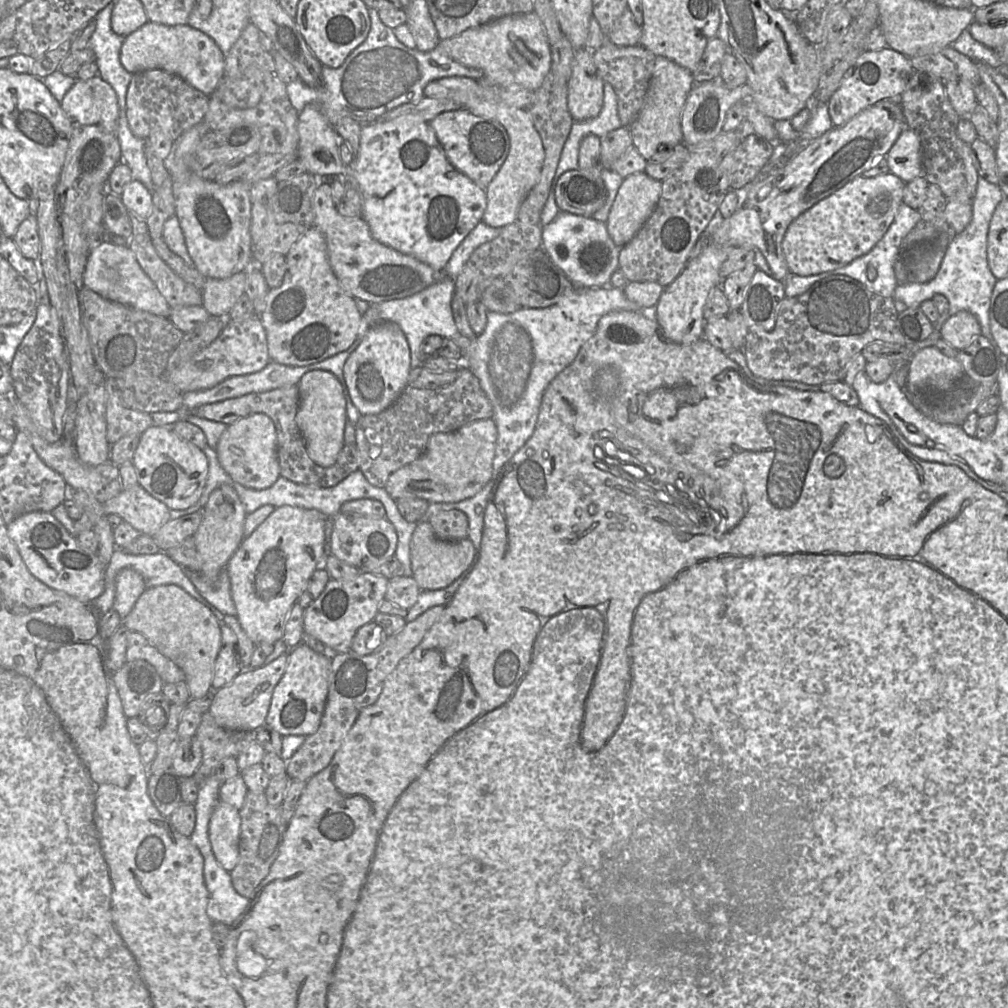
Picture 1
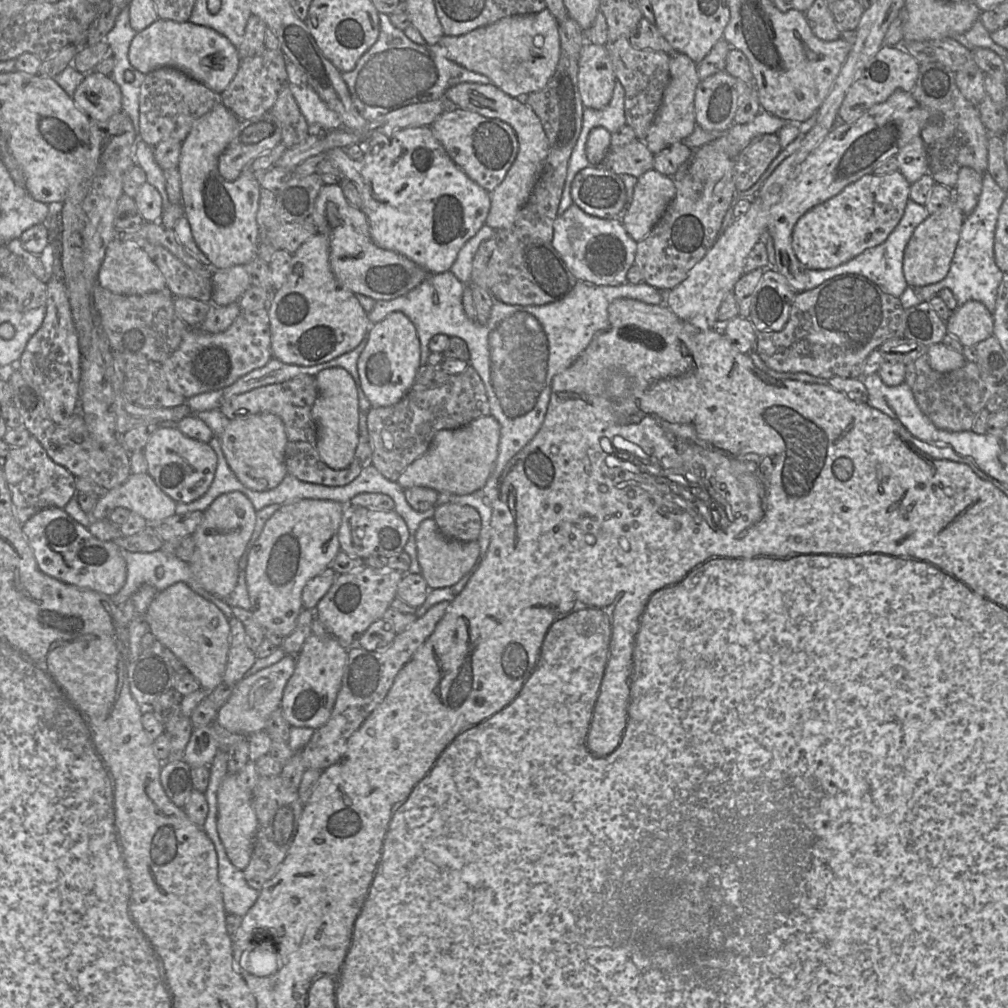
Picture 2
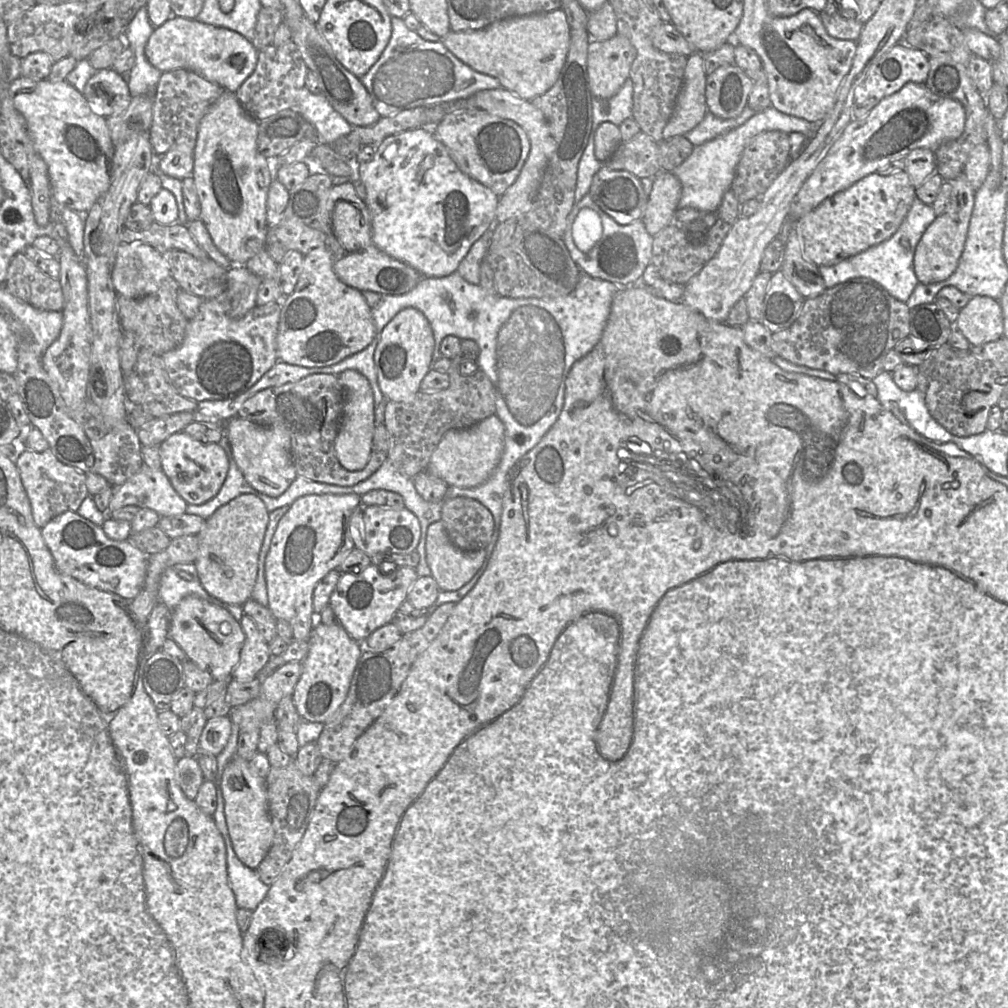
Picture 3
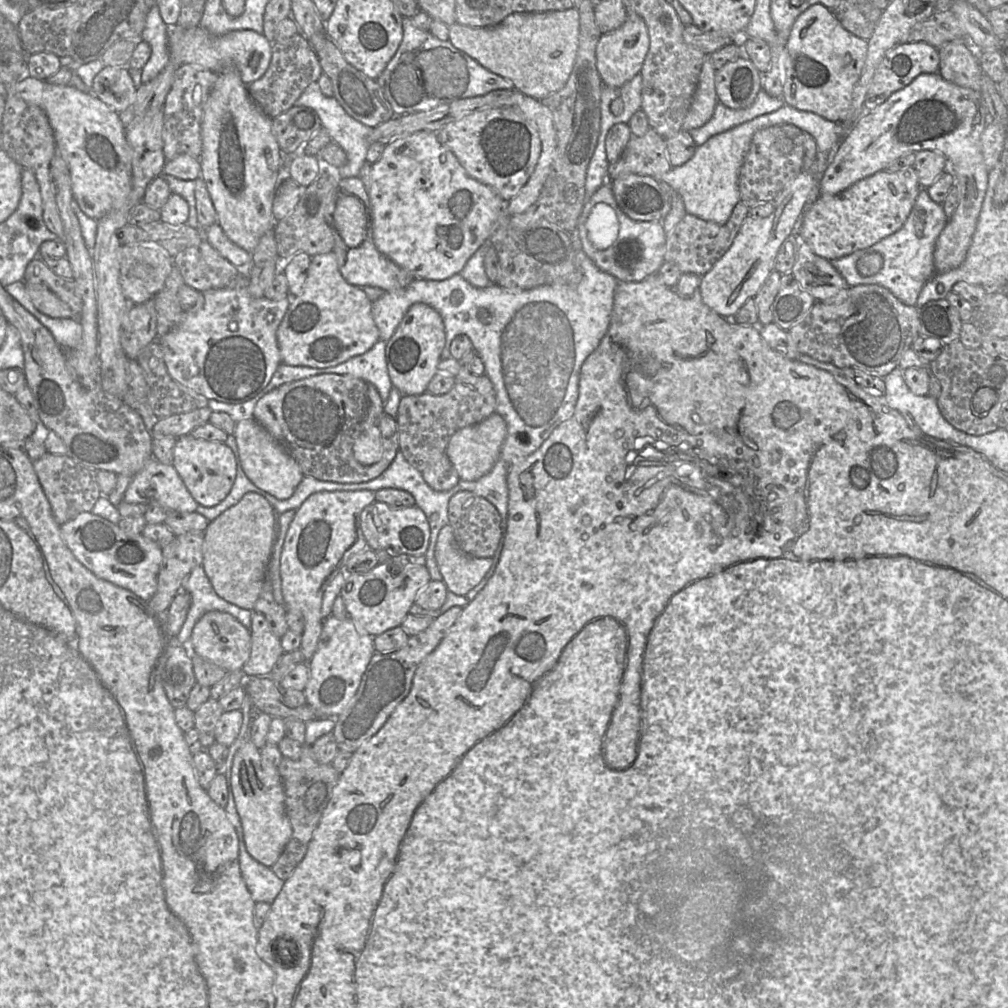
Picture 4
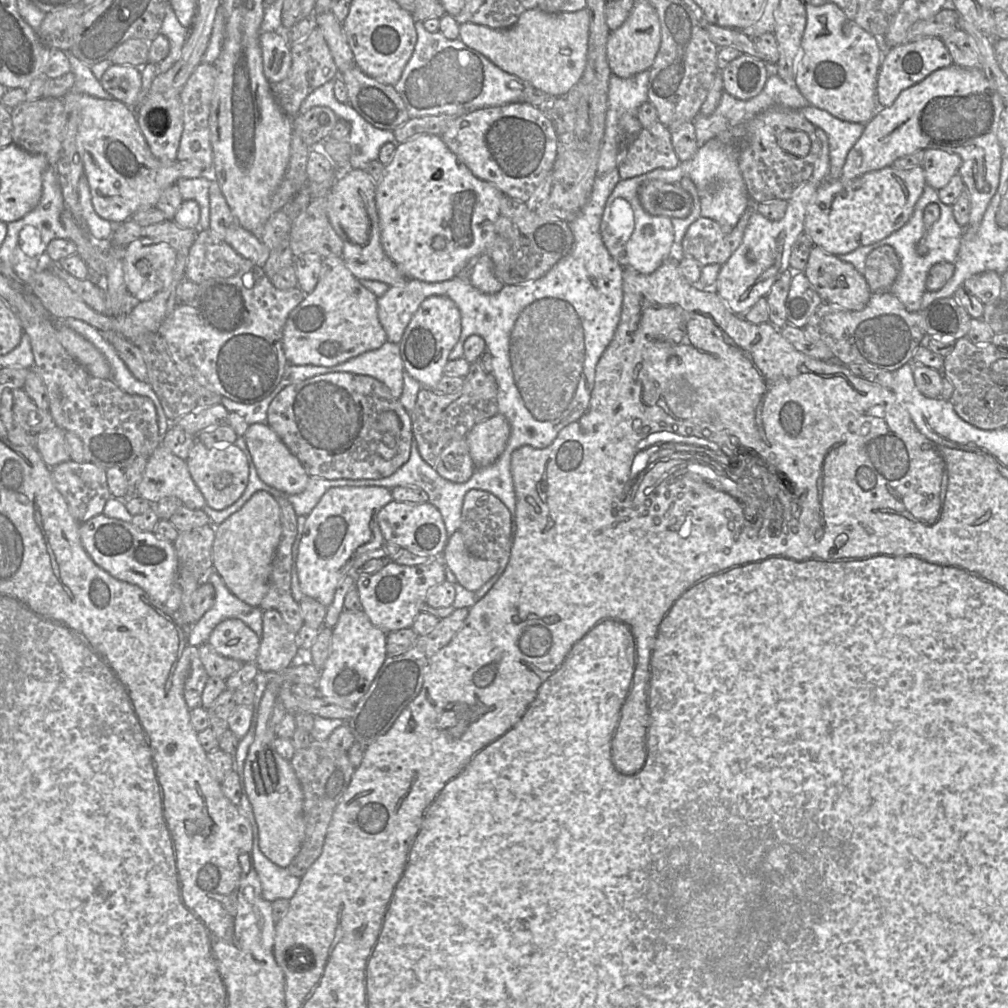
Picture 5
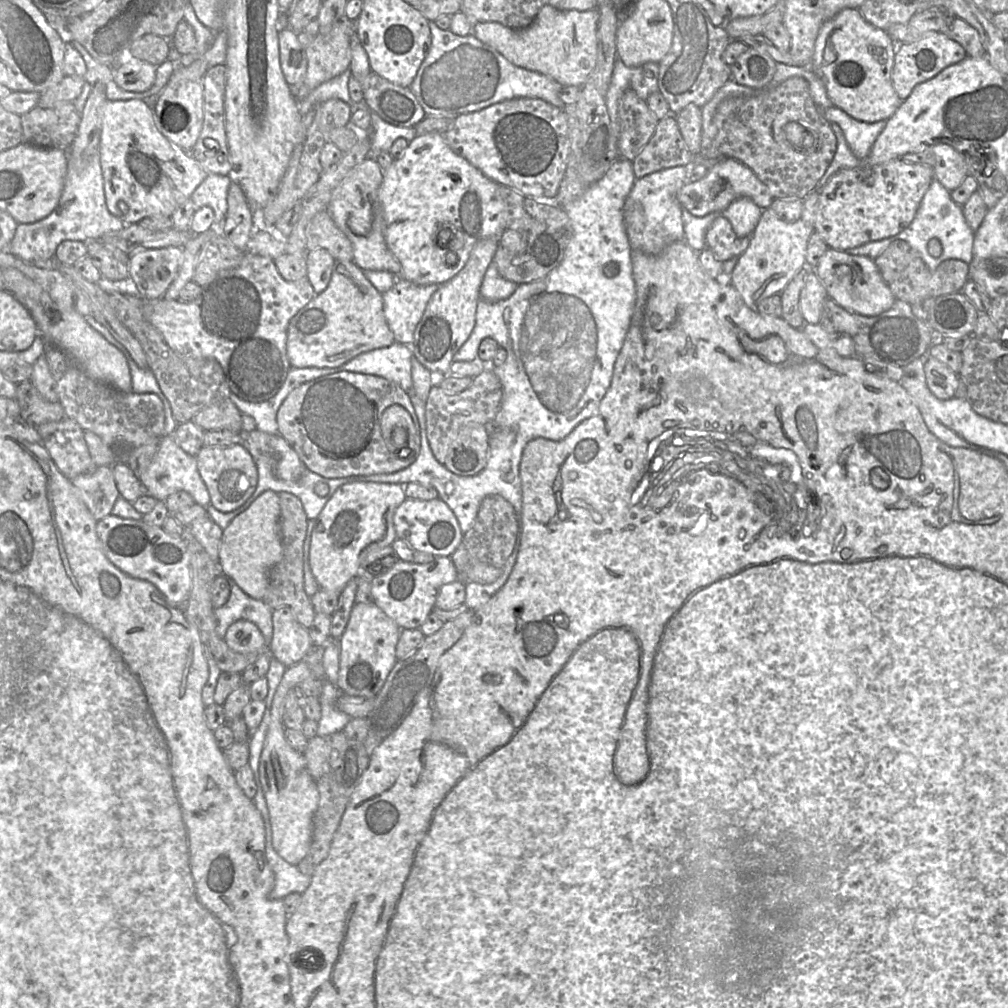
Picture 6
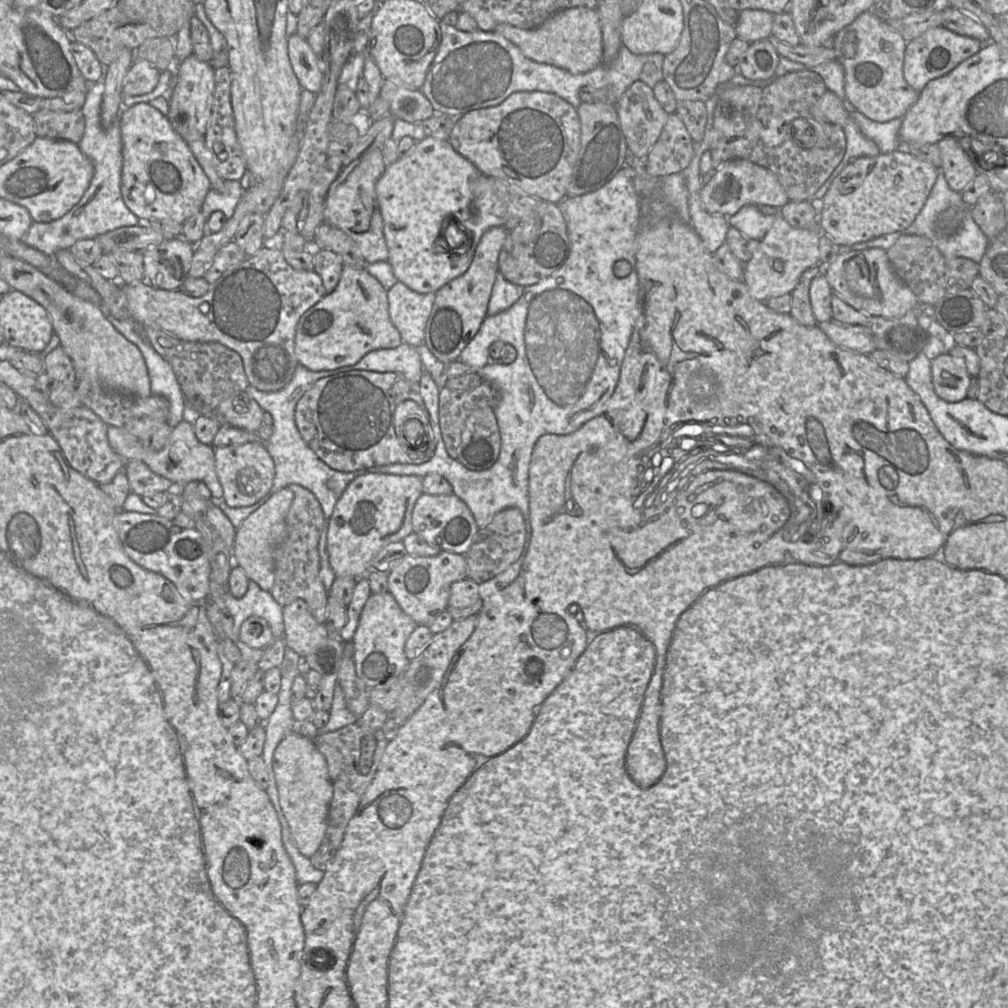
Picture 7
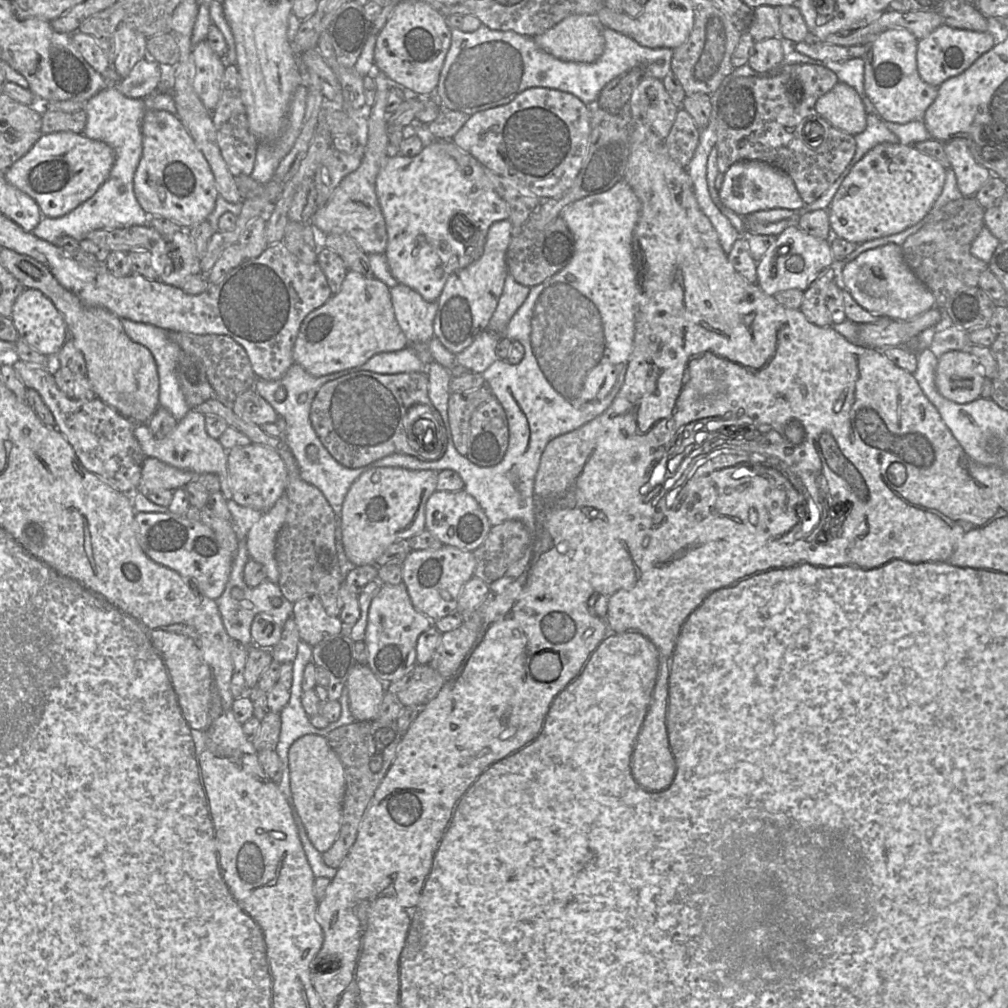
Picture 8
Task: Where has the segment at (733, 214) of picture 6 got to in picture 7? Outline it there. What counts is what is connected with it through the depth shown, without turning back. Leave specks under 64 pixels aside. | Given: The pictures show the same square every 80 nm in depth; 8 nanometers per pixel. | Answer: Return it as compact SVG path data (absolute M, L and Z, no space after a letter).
M746 205L728 218L729 224L744 236L761 240L771 229L777 216L765 215L755 205Z

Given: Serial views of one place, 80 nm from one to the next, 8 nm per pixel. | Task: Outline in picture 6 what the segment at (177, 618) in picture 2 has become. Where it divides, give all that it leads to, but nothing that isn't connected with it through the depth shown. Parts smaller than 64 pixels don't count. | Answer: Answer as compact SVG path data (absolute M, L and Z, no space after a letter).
M238 620L226 630L223 640L227 646L238 653L259 653L267 649L267 641L253 622Z

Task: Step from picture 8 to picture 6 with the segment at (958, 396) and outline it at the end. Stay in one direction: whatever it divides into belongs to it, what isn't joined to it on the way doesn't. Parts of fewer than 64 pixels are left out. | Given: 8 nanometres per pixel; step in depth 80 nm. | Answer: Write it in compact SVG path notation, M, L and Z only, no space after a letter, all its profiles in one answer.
M928 358L925 366L926 383L933 395L940 400L956 396L960 384L958 373L934 358Z

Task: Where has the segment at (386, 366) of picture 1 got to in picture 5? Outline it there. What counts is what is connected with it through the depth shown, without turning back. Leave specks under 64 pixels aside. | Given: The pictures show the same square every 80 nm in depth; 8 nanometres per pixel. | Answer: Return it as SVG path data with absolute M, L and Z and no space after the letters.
M447 296L426 298L413 314L398 343L405 373L417 380L423 388L434 389L444 376L449 354L461 337L461 313L456 303Z

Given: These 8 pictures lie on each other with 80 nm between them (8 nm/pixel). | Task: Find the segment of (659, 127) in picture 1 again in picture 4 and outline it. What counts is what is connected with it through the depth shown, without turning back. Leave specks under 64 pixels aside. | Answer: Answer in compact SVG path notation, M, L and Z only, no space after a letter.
M706 57L691 105L682 123L682 130L690 131L701 127L712 117L718 104L715 73L709 58Z

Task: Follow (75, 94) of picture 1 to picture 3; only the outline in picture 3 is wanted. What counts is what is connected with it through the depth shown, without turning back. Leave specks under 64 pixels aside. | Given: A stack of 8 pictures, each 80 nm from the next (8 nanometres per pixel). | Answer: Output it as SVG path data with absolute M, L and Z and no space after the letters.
M112 68L98 70L88 80L82 94L92 111L105 118L119 114L132 100L129 86L122 74Z

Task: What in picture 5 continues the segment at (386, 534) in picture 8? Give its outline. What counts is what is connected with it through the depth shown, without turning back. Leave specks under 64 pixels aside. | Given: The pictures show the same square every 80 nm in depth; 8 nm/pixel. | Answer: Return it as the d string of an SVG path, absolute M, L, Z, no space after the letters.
M379 486L335 487L327 490L309 515L303 518L303 532L296 550L295 572L303 596L329 606L346 576L353 574L355 560L386 544L374 521L375 514L393 501L391 490Z

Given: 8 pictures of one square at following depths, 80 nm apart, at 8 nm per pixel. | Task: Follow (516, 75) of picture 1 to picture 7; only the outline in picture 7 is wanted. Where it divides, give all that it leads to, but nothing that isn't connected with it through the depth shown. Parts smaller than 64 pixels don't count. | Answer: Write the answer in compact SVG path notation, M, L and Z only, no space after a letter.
M568 8L554 13L536 28L521 29L500 23L493 32L516 45L527 58L573 74L591 71L602 62L603 42L598 9Z

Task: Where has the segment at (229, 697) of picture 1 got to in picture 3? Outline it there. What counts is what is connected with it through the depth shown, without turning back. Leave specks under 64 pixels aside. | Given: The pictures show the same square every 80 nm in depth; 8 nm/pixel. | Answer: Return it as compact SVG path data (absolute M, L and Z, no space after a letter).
M289 662L261 679L259 695L245 704L233 706L228 714L240 732L250 732L274 720L280 701L292 696L301 676L301 662Z

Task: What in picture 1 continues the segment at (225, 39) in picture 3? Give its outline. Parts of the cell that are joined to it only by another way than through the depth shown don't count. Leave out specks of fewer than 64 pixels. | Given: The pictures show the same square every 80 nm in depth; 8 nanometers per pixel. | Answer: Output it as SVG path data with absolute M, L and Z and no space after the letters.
M148 22L125 38L120 52L121 64L130 73L161 69L178 75L206 95L213 93L221 81L224 59L225 54L212 38L187 24Z

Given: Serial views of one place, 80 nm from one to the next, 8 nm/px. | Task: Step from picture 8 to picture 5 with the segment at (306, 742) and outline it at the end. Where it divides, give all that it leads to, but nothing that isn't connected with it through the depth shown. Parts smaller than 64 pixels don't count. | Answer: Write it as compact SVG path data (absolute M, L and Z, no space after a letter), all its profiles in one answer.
M259 715L255 725L255 739L245 756L240 774L244 795L252 810L254 837L261 852L274 864L287 868L298 855L305 838L303 818L303 791L290 760L283 758L274 748L278 724L265 723Z

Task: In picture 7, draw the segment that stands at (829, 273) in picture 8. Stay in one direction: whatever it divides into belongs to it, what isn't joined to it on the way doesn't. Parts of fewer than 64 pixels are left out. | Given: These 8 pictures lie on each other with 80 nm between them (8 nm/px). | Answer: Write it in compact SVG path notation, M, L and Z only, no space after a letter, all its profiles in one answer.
M817 265L806 269L791 293L792 303L789 314L805 327L812 327L818 324L811 308L809 289L812 280L822 274L823 268L824 265Z

